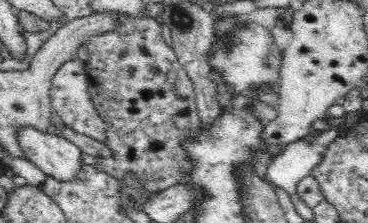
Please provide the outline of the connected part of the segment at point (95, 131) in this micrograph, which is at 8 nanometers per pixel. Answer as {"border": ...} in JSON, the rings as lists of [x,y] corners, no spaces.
{"border":[[[78,58],[69,61],[64,61],[50,77],[50,100],[53,110],[55,110],[64,124],[74,132],[90,136],[98,142],[106,141],[106,125],[100,119],[100,116],[94,108],[91,101],[91,94],[89,93],[90,77],[86,72],[86,64]]]}

